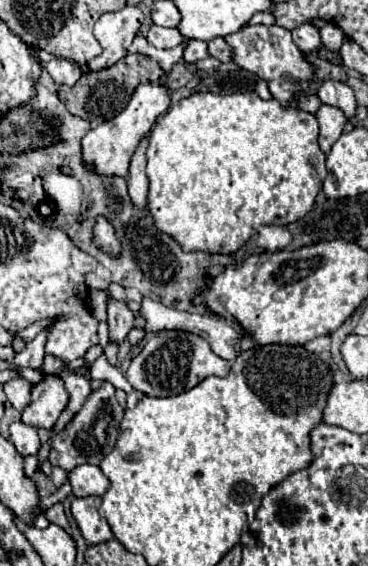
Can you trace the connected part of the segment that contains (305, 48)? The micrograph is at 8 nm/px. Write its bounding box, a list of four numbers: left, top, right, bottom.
[293,24,321,52]

